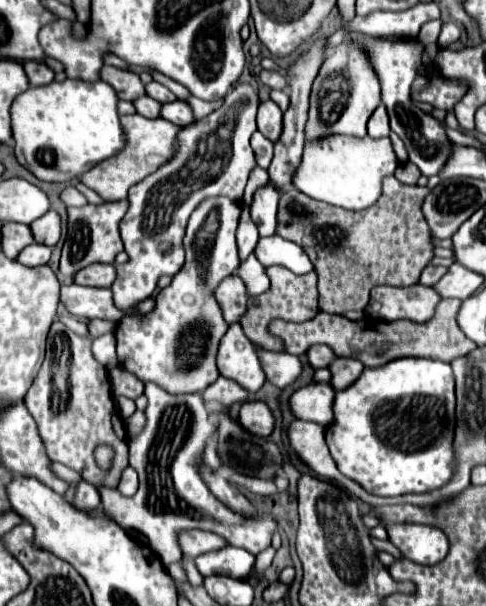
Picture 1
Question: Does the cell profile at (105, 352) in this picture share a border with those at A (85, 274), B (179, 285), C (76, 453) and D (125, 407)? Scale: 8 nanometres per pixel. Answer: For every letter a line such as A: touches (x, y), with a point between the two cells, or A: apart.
A: apart
B: touches (115, 348)
C: touches (94, 356)
D: apart

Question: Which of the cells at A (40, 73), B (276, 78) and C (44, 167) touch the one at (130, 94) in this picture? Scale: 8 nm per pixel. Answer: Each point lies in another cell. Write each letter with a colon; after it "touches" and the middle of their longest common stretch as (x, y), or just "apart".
A: apart
B: apart
C: touches (112, 87)

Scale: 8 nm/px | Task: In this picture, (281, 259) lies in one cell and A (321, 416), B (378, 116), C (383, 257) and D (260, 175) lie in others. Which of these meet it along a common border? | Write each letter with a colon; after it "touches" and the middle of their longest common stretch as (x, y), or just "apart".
A: apart
B: apart
C: touches (300, 246)
D: apart

